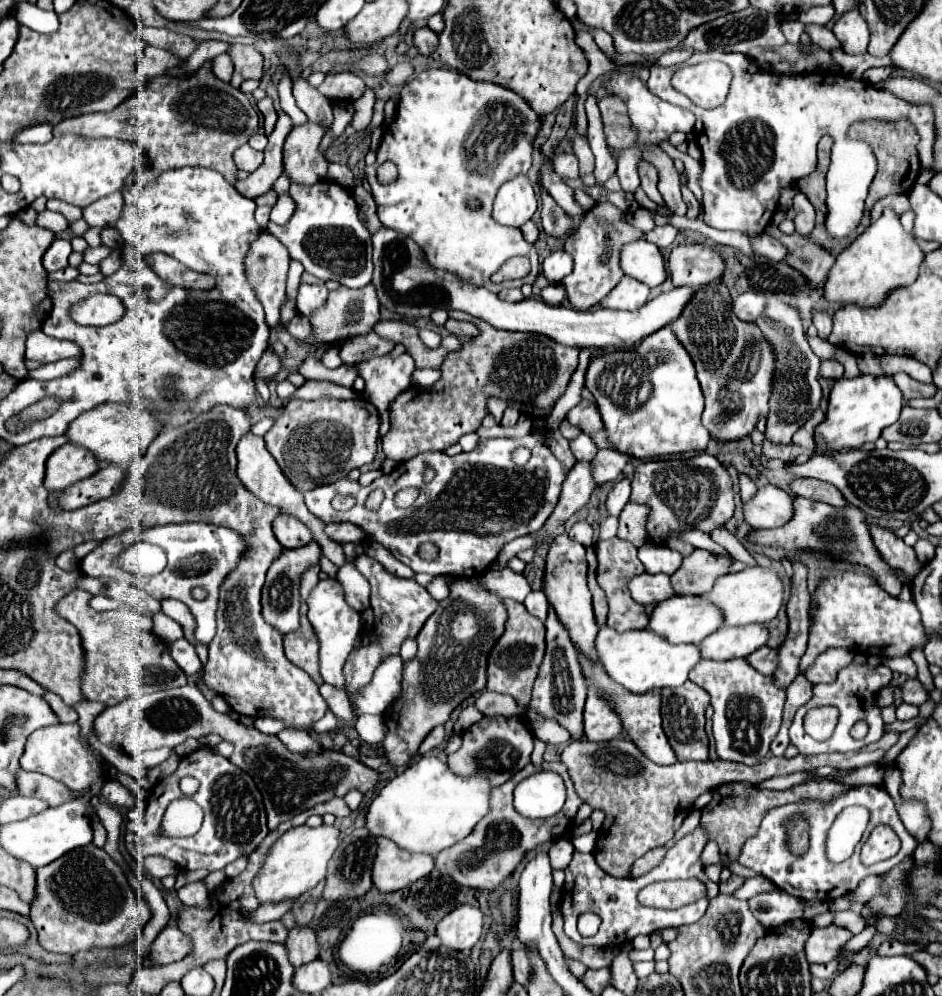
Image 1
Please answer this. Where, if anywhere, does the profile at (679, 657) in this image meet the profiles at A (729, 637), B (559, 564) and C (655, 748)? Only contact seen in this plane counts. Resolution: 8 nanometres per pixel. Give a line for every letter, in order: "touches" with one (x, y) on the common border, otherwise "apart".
A: touches (699, 651)
B: touches (595, 647)
C: touches (622, 686)

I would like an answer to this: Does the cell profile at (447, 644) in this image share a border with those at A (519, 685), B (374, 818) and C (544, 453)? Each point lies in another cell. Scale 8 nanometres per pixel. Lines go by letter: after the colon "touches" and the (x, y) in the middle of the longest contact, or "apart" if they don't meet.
A: touches (494, 642)
B: touches (406, 765)
C: touches (467, 578)

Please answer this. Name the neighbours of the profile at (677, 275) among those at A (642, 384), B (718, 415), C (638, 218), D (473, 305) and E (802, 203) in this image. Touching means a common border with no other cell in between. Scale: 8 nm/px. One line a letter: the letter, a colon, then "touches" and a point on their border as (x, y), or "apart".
A: apart
B: touches (710, 282)
C: apart
D: touches (686, 285)
E: apart

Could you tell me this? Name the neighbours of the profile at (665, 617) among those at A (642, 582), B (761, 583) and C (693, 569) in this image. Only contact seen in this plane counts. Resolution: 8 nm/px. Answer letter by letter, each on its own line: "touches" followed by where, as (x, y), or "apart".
A: touches (664, 600)
B: touches (715, 606)
C: touches (686, 595)

